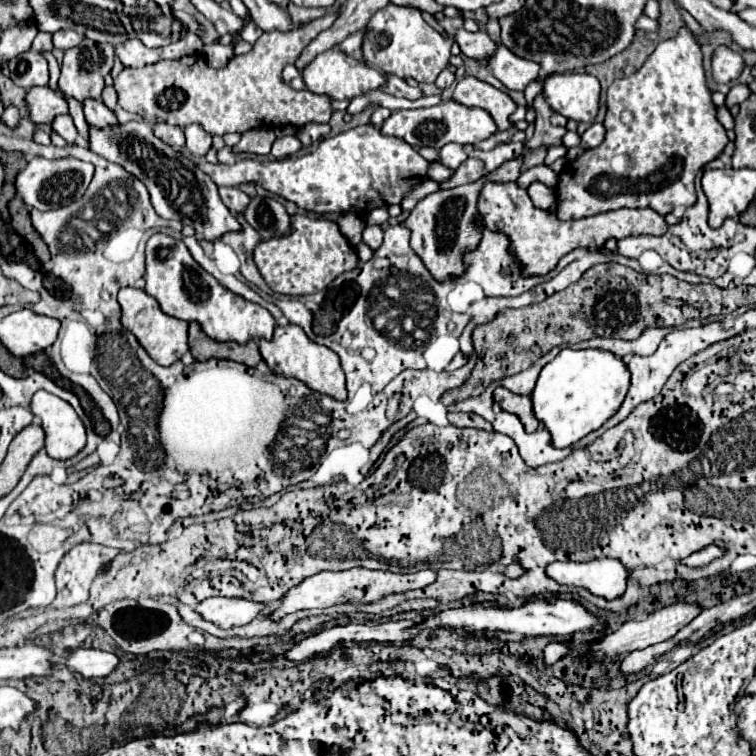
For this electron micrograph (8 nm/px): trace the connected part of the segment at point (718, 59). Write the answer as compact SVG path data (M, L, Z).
M719 47L713 55L713 79L717 83L731 83L739 77L743 69L743 59L739 53L727 49L727 47Z

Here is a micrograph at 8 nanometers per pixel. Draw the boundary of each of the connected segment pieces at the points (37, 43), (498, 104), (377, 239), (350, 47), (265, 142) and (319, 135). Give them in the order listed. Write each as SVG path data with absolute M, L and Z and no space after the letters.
M39 31L37 33L37 37L35 37L35 41L33 41L33 45L31 45L31 49L35 49L35 51L51 51L53 49L53 45L51 45L51 33L45 33L45 31Z
M465 77L457 83L453 101L459 101L461 105L467 105L467 107L479 107L489 111L499 131L505 131L511 127L507 117L515 111L515 103L507 93L491 87L489 83L483 83L475 77Z
M371 225L371 227L365 227L363 229L363 241L373 249L377 251L379 245L383 243L383 231L379 225Z
M357 31L357 33L353 33L351 37L347 37L347 39L339 45L339 49L341 49L343 53L347 53L347 55L355 55L355 53L361 49L363 35L365 35L365 31Z
M259 127L259 129L249 129L243 133L241 141L233 147L233 153L255 153L255 155L269 155L271 145L275 141L275 133L271 127Z
M310 123L298 129L297 137L303 146L308 147L314 142L327 137L330 130L329 124Z

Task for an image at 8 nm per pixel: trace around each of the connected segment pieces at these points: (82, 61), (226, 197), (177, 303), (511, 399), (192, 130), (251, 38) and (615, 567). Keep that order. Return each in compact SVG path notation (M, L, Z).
M83 39L77 47L65 51L57 89L65 97L73 97L79 103L85 99L99 99L105 87L103 79L109 75L111 67L113 47Z
M221 187L219 189L219 195L221 195L221 199L223 199L223 203L231 209L231 211L235 211L235 213L241 213L243 215L243 209L247 209L247 205L249 205L249 195L245 195L241 189L237 189L237 187Z
M155 233L147 241L145 293L157 299L163 313L183 319L187 323L197 321L201 329L207 333L207 337L211 337L213 341L235 341L239 345L245 345L253 339L265 337L267 341L271 341L273 337L275 319L267 309L251 301L245 301L243 297L233 295L229 289L219 285L207 271L203 271L193 261L183 241L177 241L169 235Z
M497 387L497 389L493 391L493 399L495 399L495 403L497 403L503 411L517 415L517 417L521 419L521 423L523 423L523 427L525 427L527 433L537 431L539 421L533 417L531 397L529 397L529 395L523 397L523 395L515 395L515 393L511 393L511 391L503 389L503 387Z
M199 125L185 127L185 137L187 137L187 149L191 153L205 155L211 149L211 135L205 133Z
M247 23L247 27L243 29L243 33L241 33L241 39L243 41L247 41L247 43L255 43L259 37L261 37L261 29L255 25L255 23Z
M611 557L595 559L595 561L555 561L545 567L545 575L555 579L559 585L571 585L591 591L597 597L605 597L607 601L619 599L625 589L631 571Z

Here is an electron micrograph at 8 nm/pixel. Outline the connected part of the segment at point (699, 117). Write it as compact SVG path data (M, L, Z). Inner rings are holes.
M683 25L675 37L659 43L637 73L623 79L615 79L611 83L607 91L607 115L603 125L607 129L605 141L595 149L587 149L575 161L567 161L563 171L559 173L559 219L583 219L621 207L649 207L659 215L667 215L679 205L691 207L697 201L693 183L695 175L709 161L717 159L723 153L729 139L725 135L723 125L715 117L711 91L705 85L701 45L697 43L689 27ZM623 109L633 113L633 121L629 125L621 123Z

